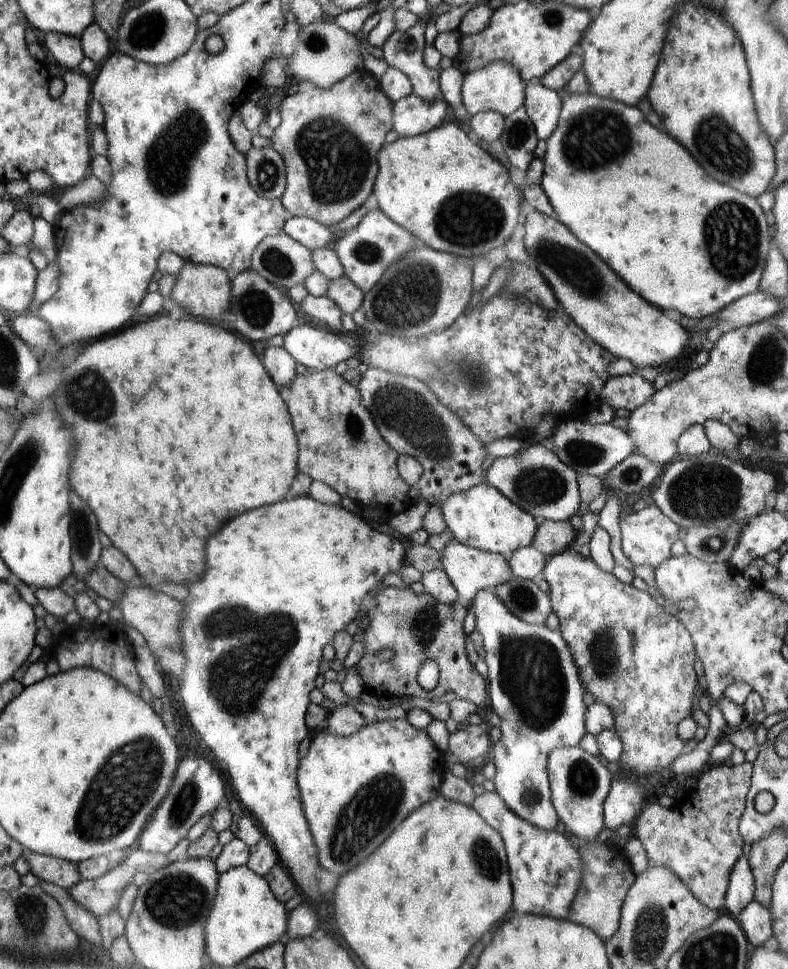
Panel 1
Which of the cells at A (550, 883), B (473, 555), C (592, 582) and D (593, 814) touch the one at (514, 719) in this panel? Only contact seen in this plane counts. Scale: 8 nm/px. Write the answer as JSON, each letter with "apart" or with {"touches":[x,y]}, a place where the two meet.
{"A":{"touches":[519,817]},"B":{"touches":[477,593]},"C":{"touches":[573,660]},"D":{"touches":[548,776]}}

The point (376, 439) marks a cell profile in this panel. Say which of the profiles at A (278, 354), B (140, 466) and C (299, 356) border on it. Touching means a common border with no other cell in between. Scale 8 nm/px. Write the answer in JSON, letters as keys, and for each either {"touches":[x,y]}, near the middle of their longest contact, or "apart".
{"A":{"touches":[289,383]},"B":{"touches":[291,427]},"C":{"touches":[320,369]}}

